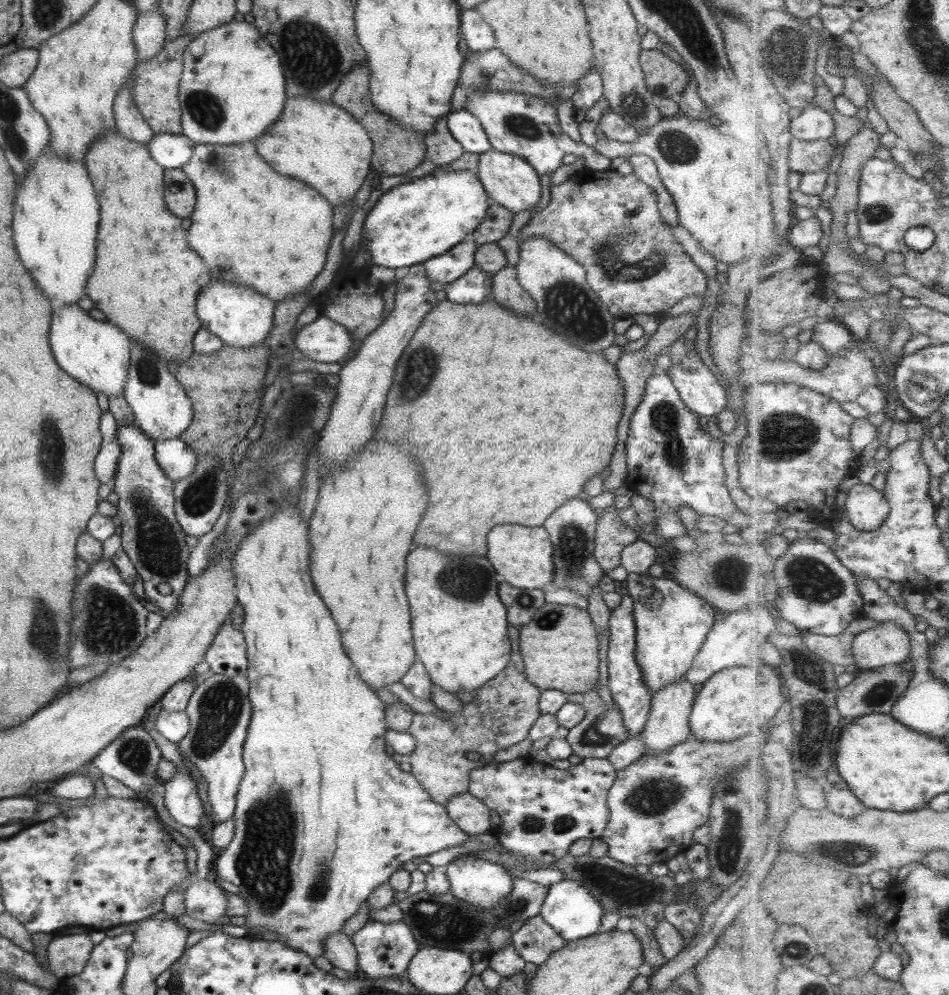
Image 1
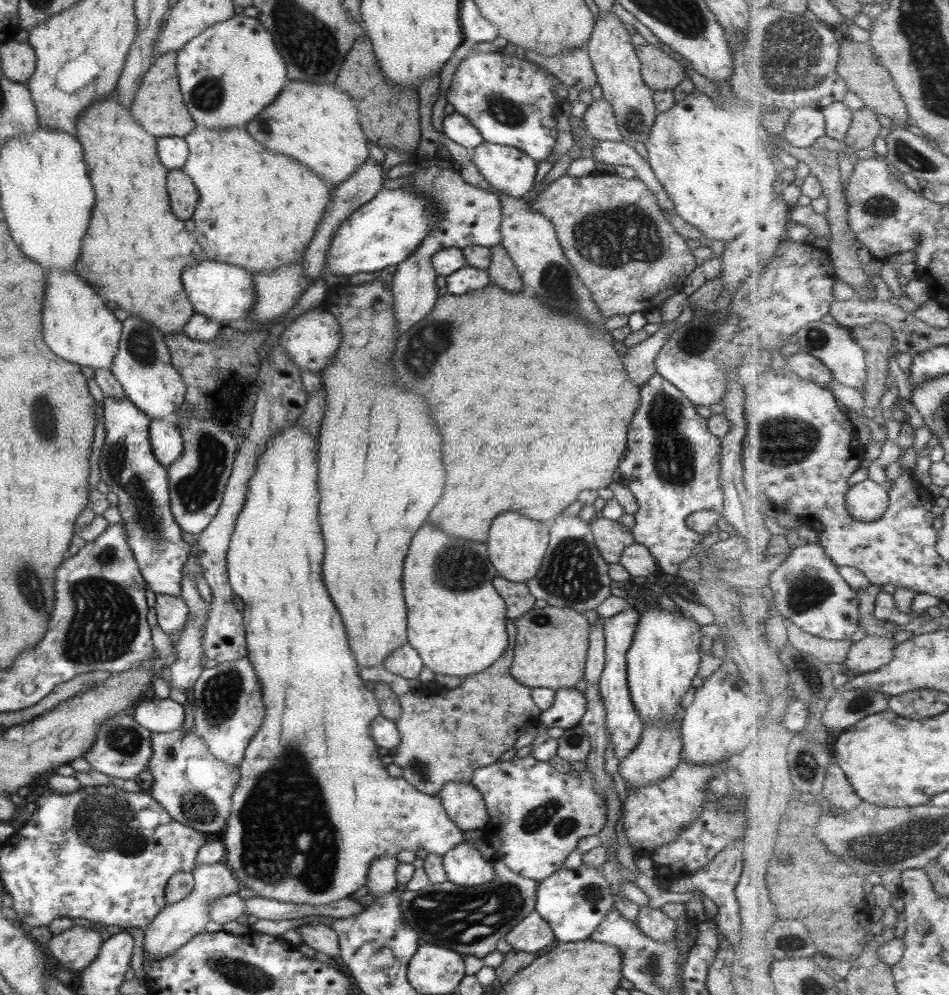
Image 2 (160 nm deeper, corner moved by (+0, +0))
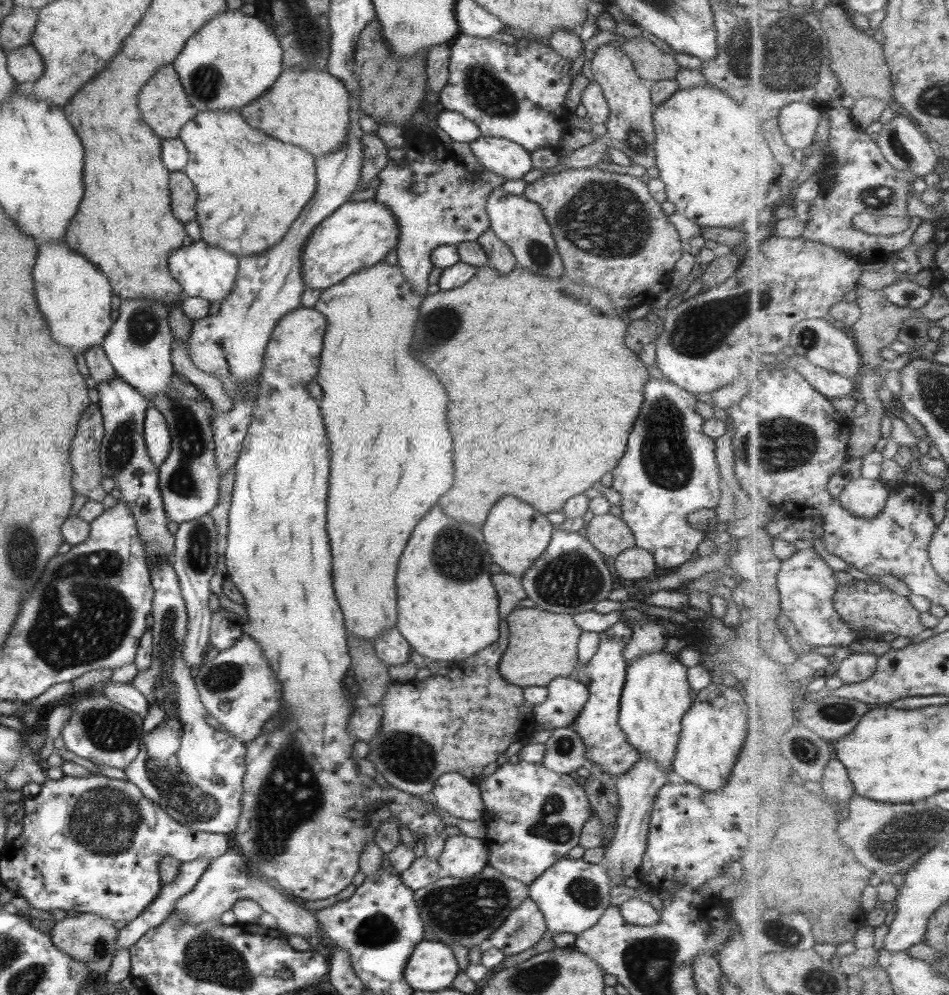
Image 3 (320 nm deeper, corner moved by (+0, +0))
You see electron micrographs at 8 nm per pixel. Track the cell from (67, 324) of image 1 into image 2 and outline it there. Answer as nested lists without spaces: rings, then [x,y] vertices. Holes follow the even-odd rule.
[[[51,269],[48,274],[41,310],[43,342],[62,360],[92,369],[110,370],[121,332],[119,322],[105,307],[97,291],[77,275],[75,269]]]

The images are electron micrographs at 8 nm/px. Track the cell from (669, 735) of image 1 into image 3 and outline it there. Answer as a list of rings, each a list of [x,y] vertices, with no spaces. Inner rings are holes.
[[[639,756],[637,762],[623,774],[615,776],[616,795],[618,796],[618,813],[616,829],[610,838],[608,847],[604,848],[604,871],[611,886],[623,884],[626,878],[636,876],[636,871],[642,863],[642,854],[646,847],[646,836],[649,826],[649,813],[657,789],[667,783],[669,772],[662,770],[654,760]]]

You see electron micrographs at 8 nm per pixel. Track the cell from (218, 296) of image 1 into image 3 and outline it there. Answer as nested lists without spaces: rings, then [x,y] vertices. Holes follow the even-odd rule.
[[[200,240],[180,246],[169,252],[167,268],[171,278],[182,288],[187,297],[198,296],[212,302],[221,302],[233,286],[237,274],[237,257],[222,248]]]

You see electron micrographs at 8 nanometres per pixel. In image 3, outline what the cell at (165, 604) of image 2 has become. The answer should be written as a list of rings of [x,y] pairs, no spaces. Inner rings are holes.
[[[172,559],[151,563],[148,571],[154,590],[151,612],[153,623],[150,626],[151,655],[149,665],[143,671],[137,671],[130,681],[145,698],[148,709],[142,718],[141,746],[136,756],[122,768],[124,778],[134,784],[145,798],[158,804],[169,818],[181,823],[181,826],[206,833],[230,835],[237,826],[241,812],[246,745],[205,724],[203,720],[208,714],[199,700],[190,668],[183,660],[181,652],[183,639],[186,637],[187,613],[172,567]]]

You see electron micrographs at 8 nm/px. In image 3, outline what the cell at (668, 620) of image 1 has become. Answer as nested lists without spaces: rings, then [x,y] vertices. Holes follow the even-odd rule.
[[[662,648],[655,654],[646,654],[627,665],[618,702],[618,726],[638,756],[646,756],[662,770],[670,772],[681,731],[680,720],[689,710],[692,699],[686,667],[679,663],[677,653],[667,654]]]

